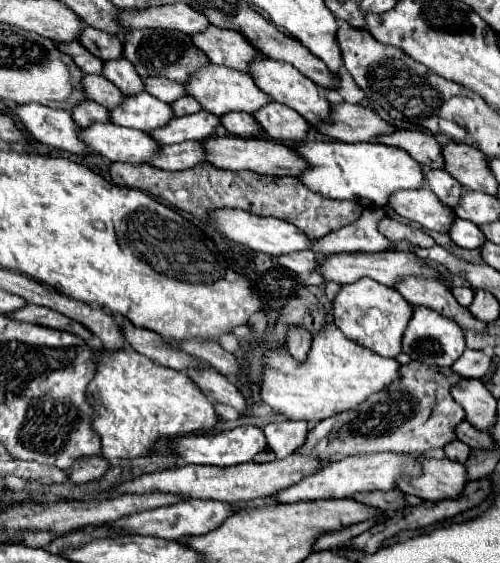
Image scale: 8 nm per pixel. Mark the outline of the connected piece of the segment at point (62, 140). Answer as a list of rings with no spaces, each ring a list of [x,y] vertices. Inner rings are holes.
[[[20,105],[16,107],[20,123],[32,133],[34,139],[50,147],[74,153],[88,155],[88,145],[80,139],[80,125],[72,121],[72,115],[62,109],[48,109],[44,105]]]

